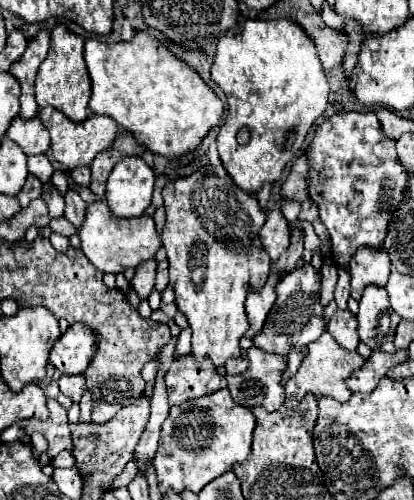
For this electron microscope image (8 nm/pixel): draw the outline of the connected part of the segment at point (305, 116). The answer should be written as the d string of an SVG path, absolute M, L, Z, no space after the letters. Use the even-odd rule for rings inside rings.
M242 20L236 28L228 30L218 42L212 64L212 80L228 98L228 116L220 126L216 140L220 160L238 188L248 194L256 194L264 184L278 182L286 164L304 148L308 130L326 112L330 84L320 68L320 60L316 60L312 40L308 40L308 36L304 36L304 32L300 32L300 28L296 28L290 20ZM242 126L250 130L250 140L244 146L236 142L236 134Z

